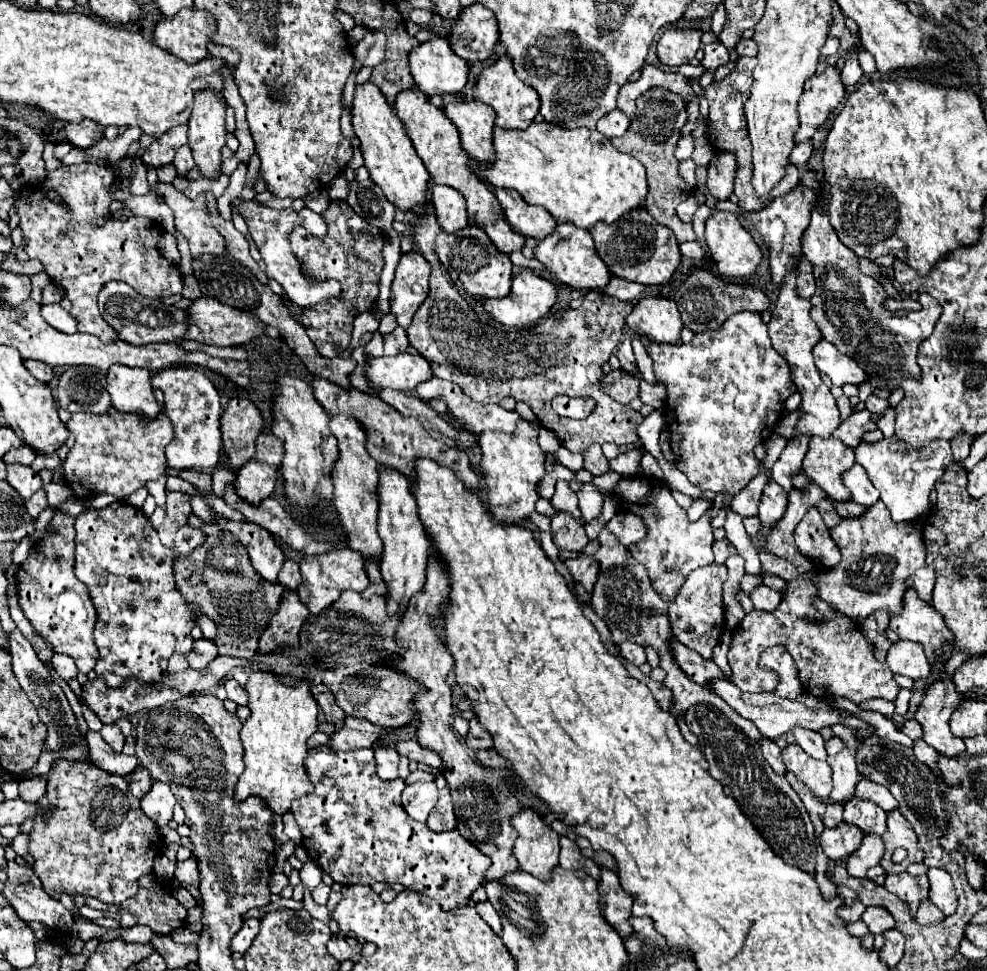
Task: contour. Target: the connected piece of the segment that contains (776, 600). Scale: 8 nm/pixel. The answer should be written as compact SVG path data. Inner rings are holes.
M760 586L750 594L750 599L756 610L772 612L780 604L782 596L778 592L770 590L768 586Z

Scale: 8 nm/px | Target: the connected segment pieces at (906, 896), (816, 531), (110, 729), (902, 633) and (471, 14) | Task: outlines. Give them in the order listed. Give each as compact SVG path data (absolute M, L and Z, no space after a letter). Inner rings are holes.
M908 872L904 874L896 874L896 876L886 876L886 884L884 888L892 894L896 894L898 898L906 900L912 908L912 912L916 912L920 900L928 898L928 878L926 876L912 876Z
M816 506L810 508L802 522L796 526L794 538L796 546L800 548L800 554L812 560L812 564L828 570L840 562L840 550L830 538L830 530L822 522L822 516L818 514Z
M114 724L104 726L104 728L100 730L100 736L112 746L114 752L122 752L122 746L124 746L124 734L120 732L118 726L114 726Z
M908 590L904 596L902 614L890 618L890 628L902 640L922 644L930 666L950 656L950 652L944 650L944 644L954 642L952 630L946 626L940 612L936 612L928 602L920 600L912 590Z
M478 2L462 8L462 14L452 24L448 42L468 64L486 60L492 56L498 42L498 24L494 14Z

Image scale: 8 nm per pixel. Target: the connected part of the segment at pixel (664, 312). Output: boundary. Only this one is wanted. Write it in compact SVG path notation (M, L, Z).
M642 298L626 316L626 326L652 342L676 344L680 340L682 320L674 300Z

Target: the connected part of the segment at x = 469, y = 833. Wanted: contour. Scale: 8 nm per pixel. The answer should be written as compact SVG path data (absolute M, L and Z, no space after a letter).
M430 552L426 584L416 596L412 596L408 610L404 612L396 628L398 648L388 658L384 658L384 664L410 676L412 680L418 680L424 686L424 692L418 692L412 702L412 710L416 712L416 718L418 718L418 728L416 728L418 742L424 748L436 750L446 762L448 770L444 772L444 778L448 782L448 788L454 800L456 830L492 860L492 866L484 874L484 882L492 882L492 880L504 878L508 872L518 870L516 858L512 856L512 848L514 848L514 840L518 838L518 832L512 828L510 820L516 814L516 810L520 810L520 802L516 800L514 790L508 786L508 782L498 772L480 766L468 754L468 748L450 730L452 728L452 698L450 698L450 686L446 684L446 676L454 666L454 658L448 652L446 644L438 640L428 620L436 616L436 612L440 612L440 604L446 602L448 592L450 592L448 572L444 564Z

